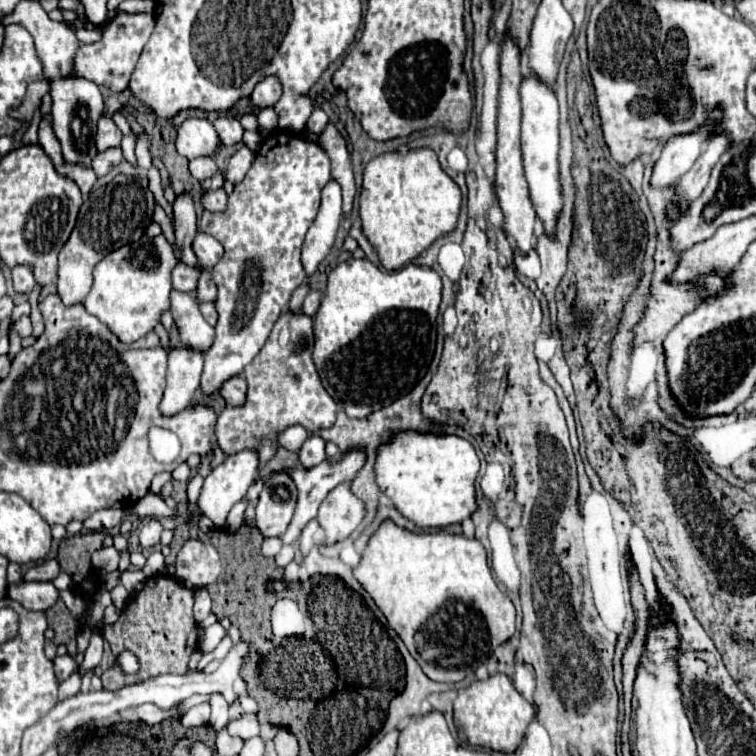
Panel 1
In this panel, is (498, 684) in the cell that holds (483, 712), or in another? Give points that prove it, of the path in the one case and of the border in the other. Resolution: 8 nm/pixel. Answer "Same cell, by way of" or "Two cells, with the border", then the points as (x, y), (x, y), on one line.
Same cell, by way of (485, 698)

